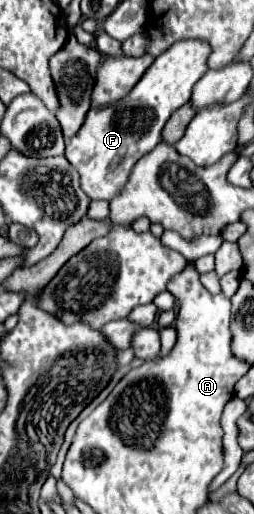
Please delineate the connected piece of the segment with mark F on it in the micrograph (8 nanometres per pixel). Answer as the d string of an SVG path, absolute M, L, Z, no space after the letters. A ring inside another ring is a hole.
M177 41L155 59L127 97L87 113L83 127L67 143L65 157L79 171L81 189L91 199L111 201L111 197L119 195L135 161L159 145L163 125L171 113L189 101L193 85L207 73L209 55L211 47L205 41Z

